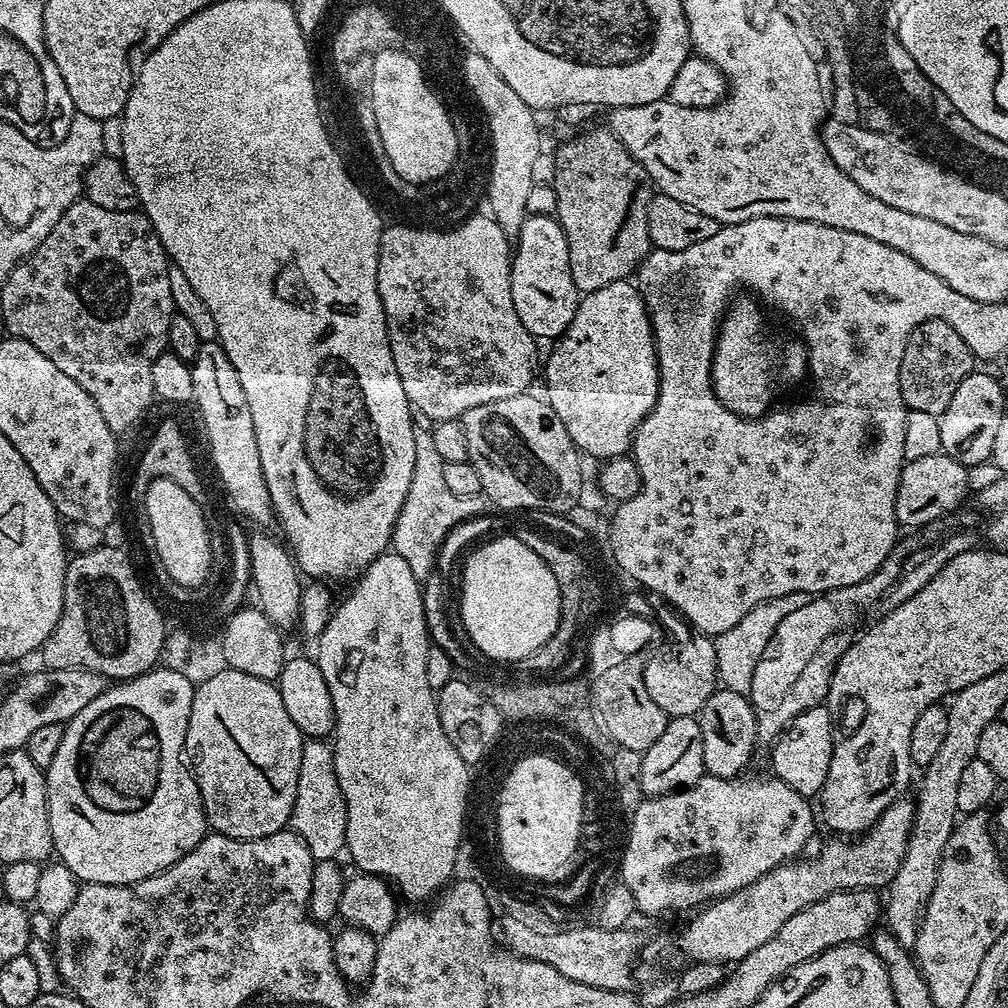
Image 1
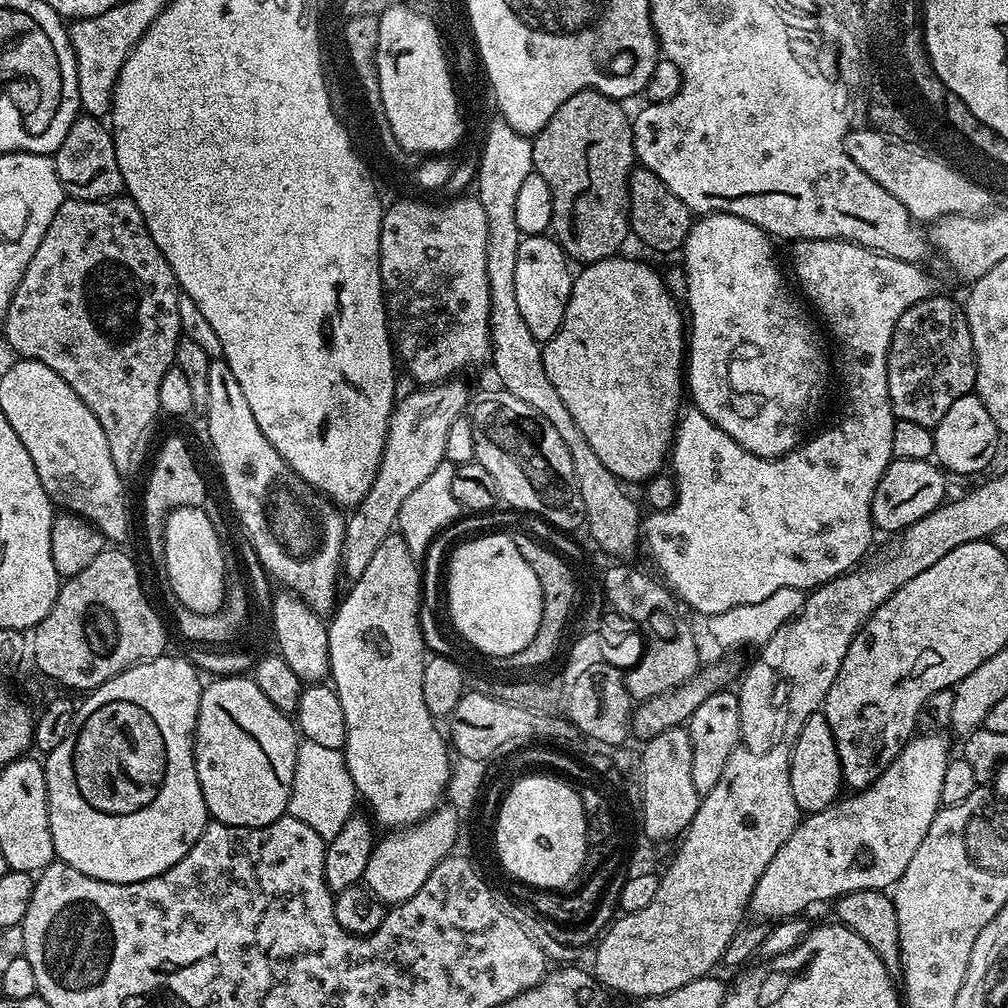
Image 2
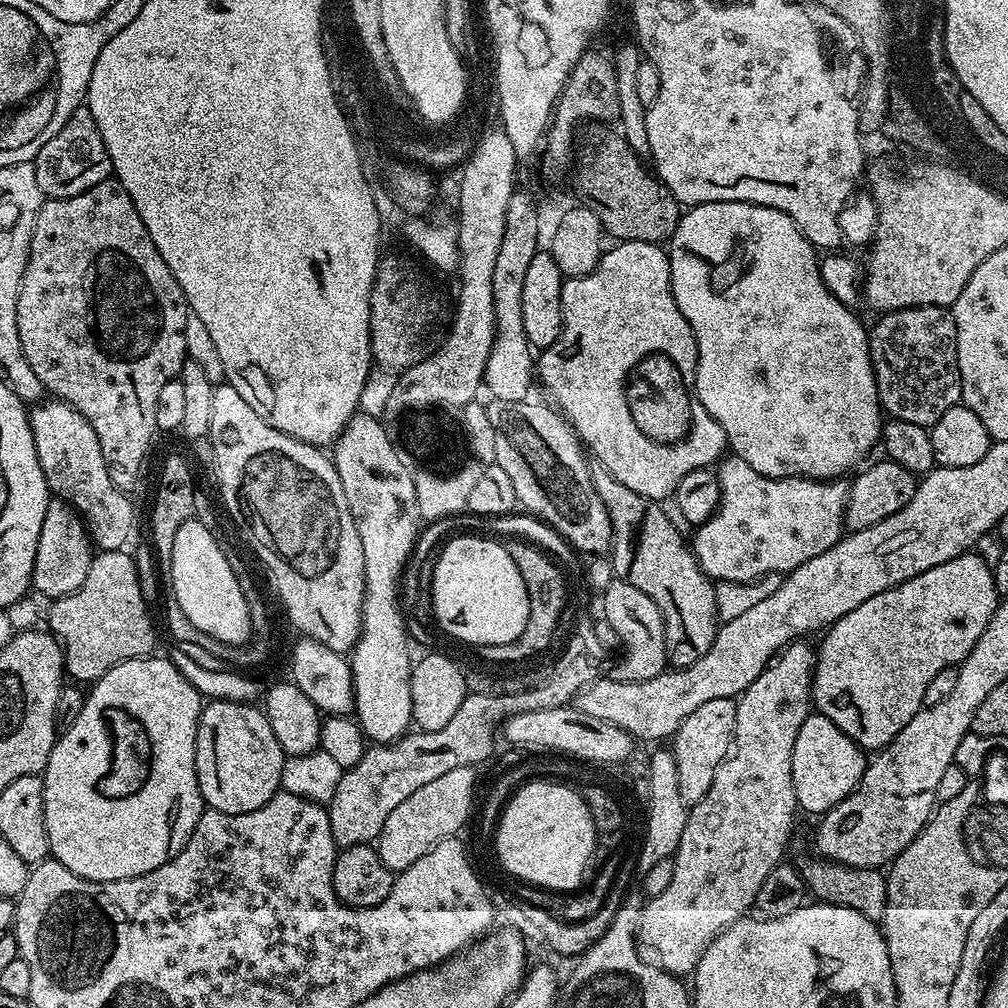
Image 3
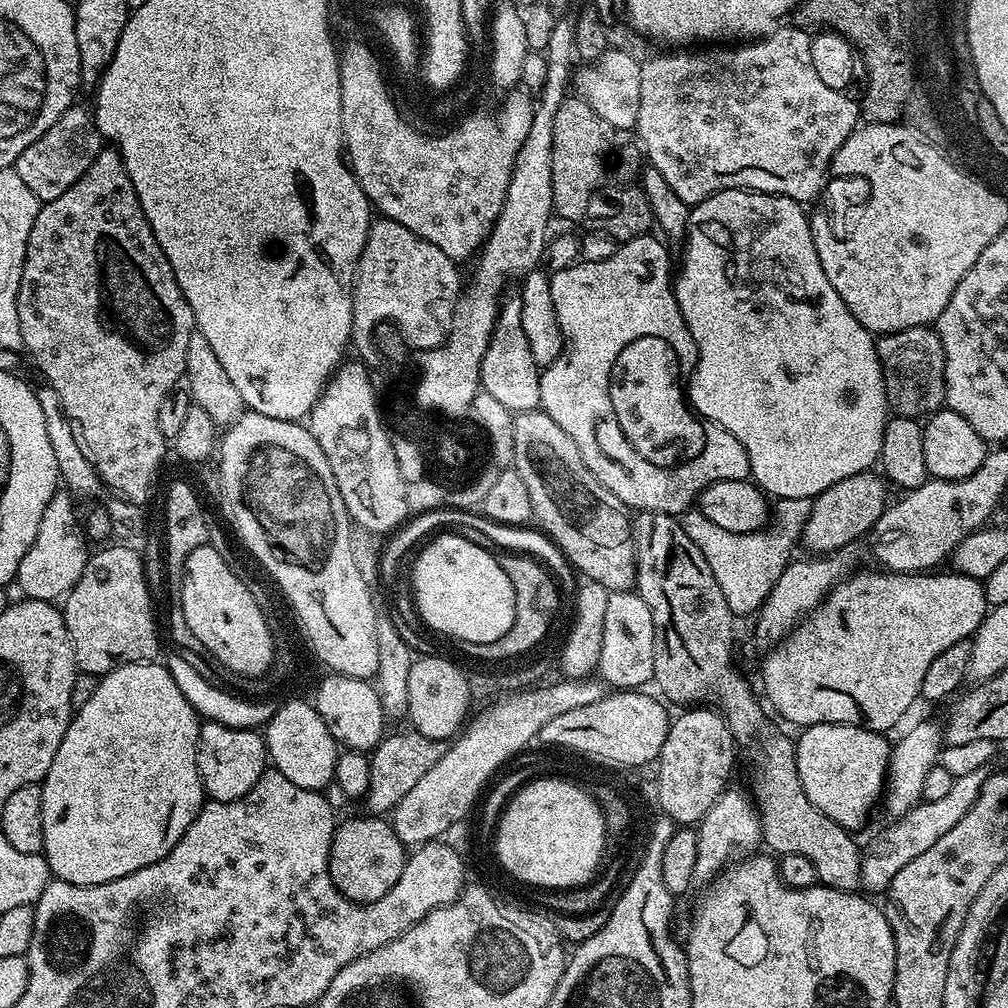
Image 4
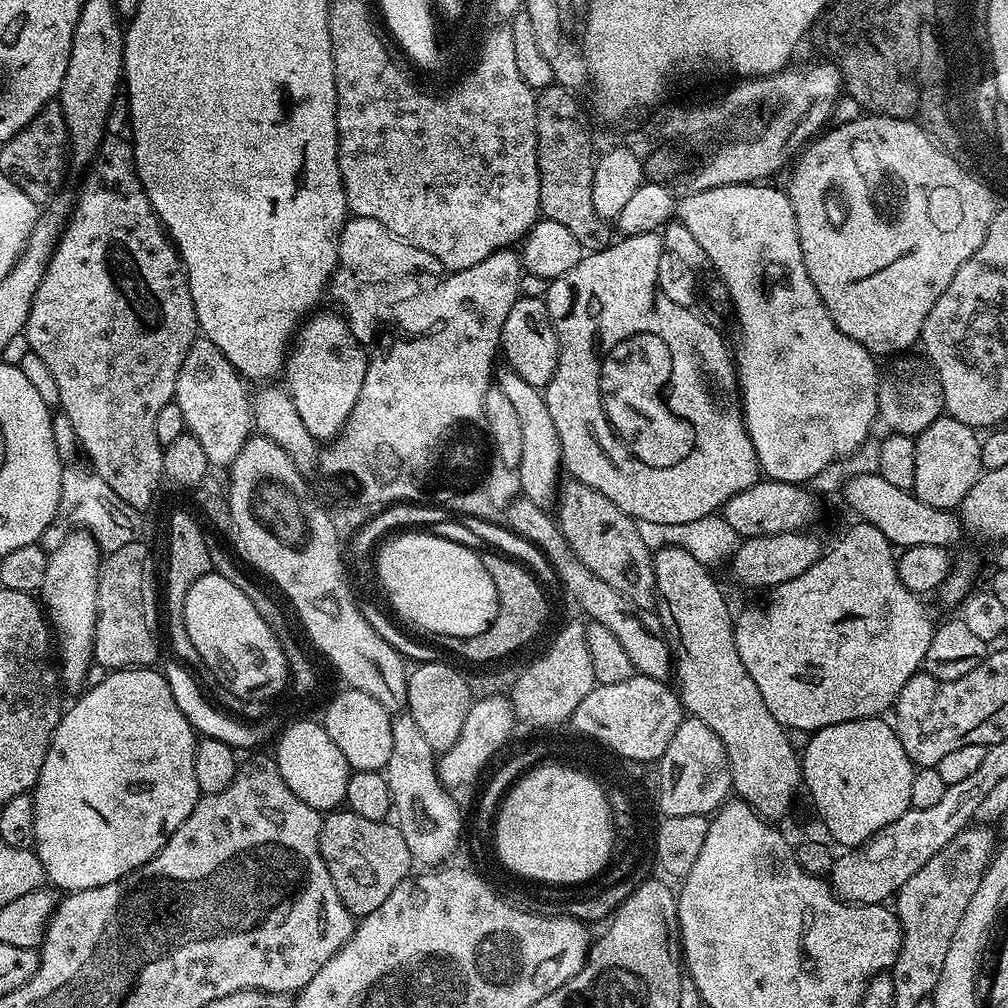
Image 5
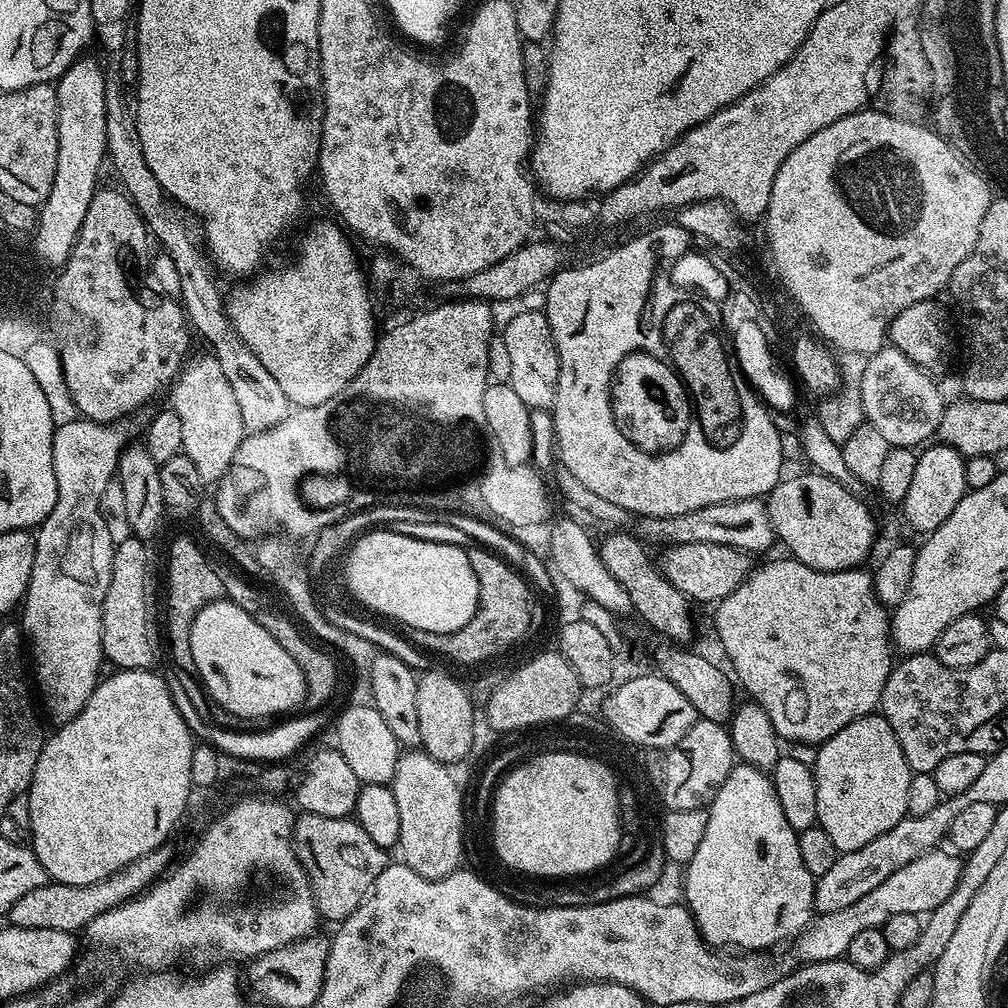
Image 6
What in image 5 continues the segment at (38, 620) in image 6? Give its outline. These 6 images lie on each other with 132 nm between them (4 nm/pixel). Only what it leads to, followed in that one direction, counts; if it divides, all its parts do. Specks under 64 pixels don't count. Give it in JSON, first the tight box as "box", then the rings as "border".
{"box":[38,530,102,693],"border":[[[74,530],[48,555],[46,574],[38,593],[50,631],[58,649],[58,671],[63,687],[79,693],[85,687],[88,671],[94,663],[94,634],[98,614],[98,578],[102,551],[95,539],[83,530]]]}

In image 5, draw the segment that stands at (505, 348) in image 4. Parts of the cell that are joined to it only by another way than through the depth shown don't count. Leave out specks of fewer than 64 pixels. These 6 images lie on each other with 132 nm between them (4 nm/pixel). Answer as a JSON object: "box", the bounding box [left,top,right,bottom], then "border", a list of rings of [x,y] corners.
{"box":[498,370,562,509],"border":[[[504,370],[501,376],[499,373],[498,386],[514,406],[522,425],[522,462],[518,469],[520,492],[534,502],[534,506],[551,509],[557,503],[558,485],[562,480],[562,442],[558,442],[558,430],[554,427],[554,418],[550,418],[544,393],[528,382],[522,382],[522,378],[511,370]]]}

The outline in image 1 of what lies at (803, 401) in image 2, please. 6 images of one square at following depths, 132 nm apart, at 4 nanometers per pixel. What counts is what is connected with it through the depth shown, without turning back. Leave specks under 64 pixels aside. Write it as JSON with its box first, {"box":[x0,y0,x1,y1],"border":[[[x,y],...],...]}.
{"box":[712,295,808,416],"border":[[[740,295],[729,303],[724,319],[720,321],[720,330],[716,333],[716,349],[712,355],[712,391],[722,406],[739,416],[763,416],[773,407],[772,391],[775,388],[792,384],[803,376],[805,379],[808,349],[799,339],[780,348],[779,342],[771,340],[764,329],[761,305],[751,295]]]}

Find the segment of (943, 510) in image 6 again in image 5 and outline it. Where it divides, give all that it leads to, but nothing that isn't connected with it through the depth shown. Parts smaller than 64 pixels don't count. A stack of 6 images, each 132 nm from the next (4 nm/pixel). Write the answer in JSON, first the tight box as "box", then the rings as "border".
{"box":[912,414,982,510],"border":[[[943,414],[915,437],[914,486],[912,492],[922,503],[932,507],[956,510],[982,475],[980,441],[977,429]]]}

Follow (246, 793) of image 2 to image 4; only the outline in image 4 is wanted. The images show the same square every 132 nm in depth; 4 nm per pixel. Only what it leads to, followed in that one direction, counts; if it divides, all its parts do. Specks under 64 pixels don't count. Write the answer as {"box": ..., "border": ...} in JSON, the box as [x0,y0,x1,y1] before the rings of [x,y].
{"box":[196,720,269,802],"border":[[[209,720],[201,723],[200,737],[196,743],[196,765],[204,791],[213,800],[230,802],[245,796],[258,782],[269,763],[264,737],[253,729],[232,729]]]}

